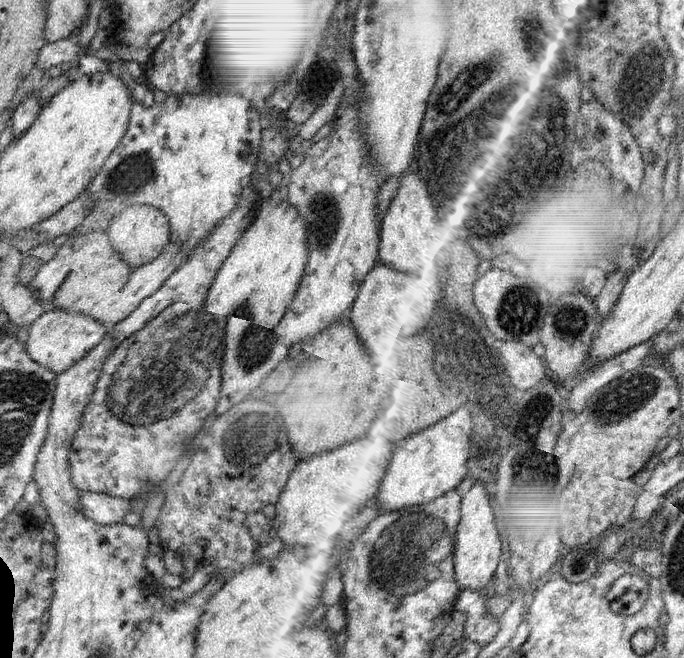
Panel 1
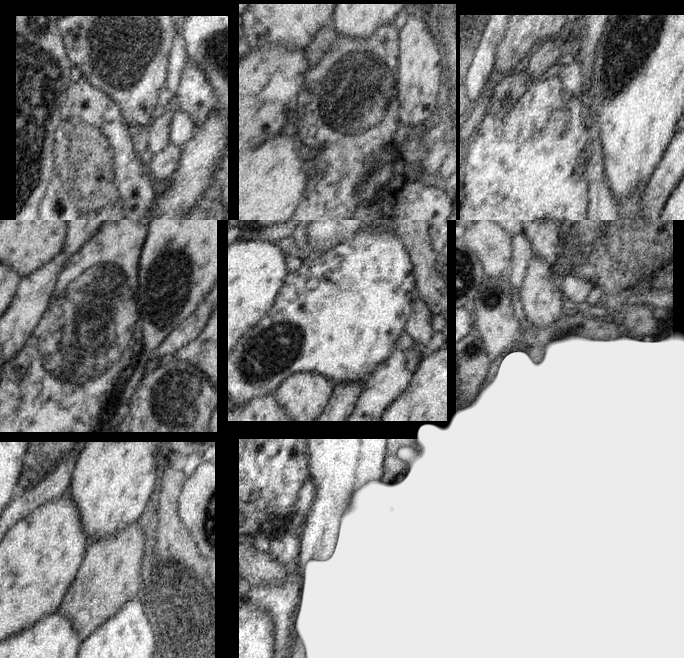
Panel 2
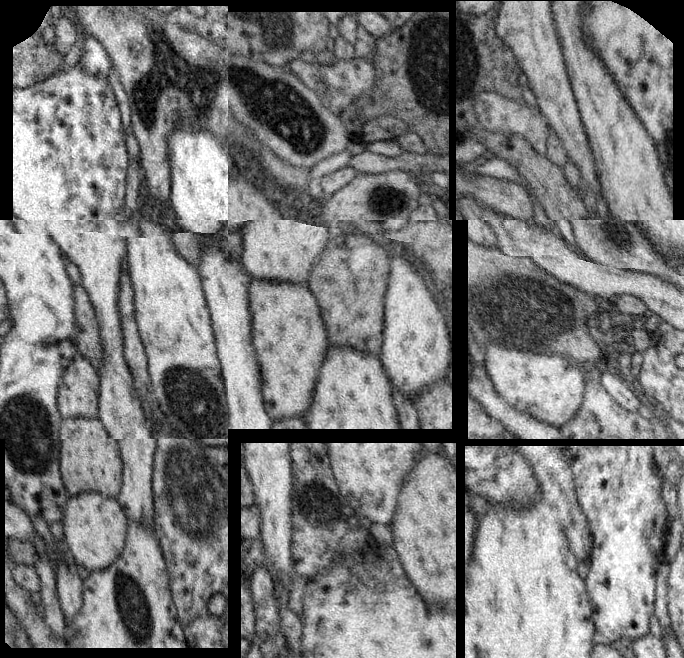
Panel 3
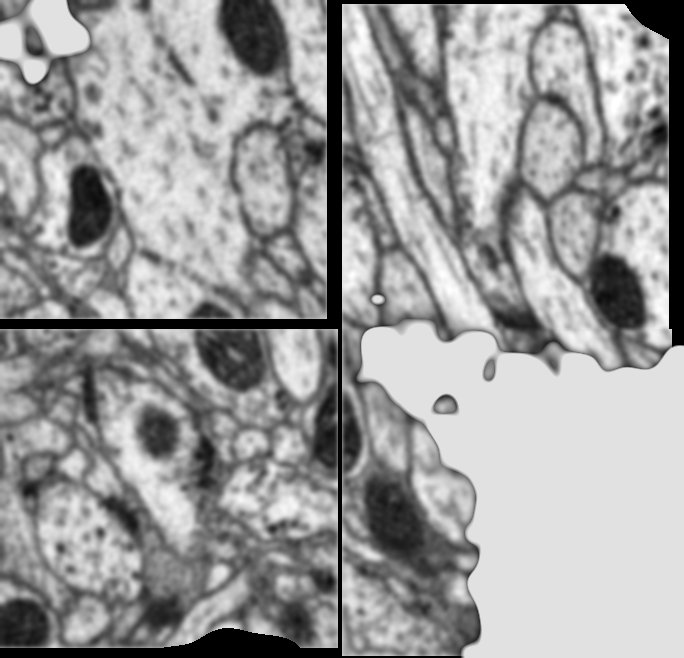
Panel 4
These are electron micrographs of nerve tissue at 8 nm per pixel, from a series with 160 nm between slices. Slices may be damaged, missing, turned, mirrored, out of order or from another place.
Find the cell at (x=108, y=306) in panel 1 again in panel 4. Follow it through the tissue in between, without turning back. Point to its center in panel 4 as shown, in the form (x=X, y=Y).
(x=551, y=155)

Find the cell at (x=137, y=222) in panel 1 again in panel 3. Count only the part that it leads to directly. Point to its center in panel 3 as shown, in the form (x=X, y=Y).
(x=79, y=395)

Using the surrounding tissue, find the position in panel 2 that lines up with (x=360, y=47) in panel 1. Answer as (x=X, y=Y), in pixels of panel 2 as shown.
(x=306, y=450)

